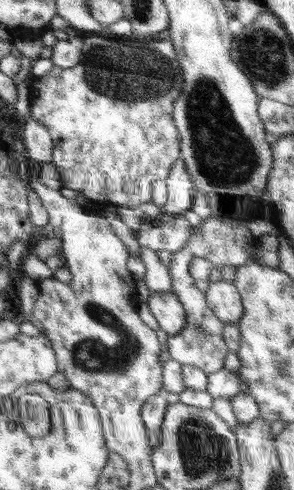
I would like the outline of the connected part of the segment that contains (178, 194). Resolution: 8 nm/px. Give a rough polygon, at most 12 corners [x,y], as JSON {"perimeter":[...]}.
{"perimeter":[[182,159],[166,179],[167,218],[183,215],[193,203],[193,184]]}

